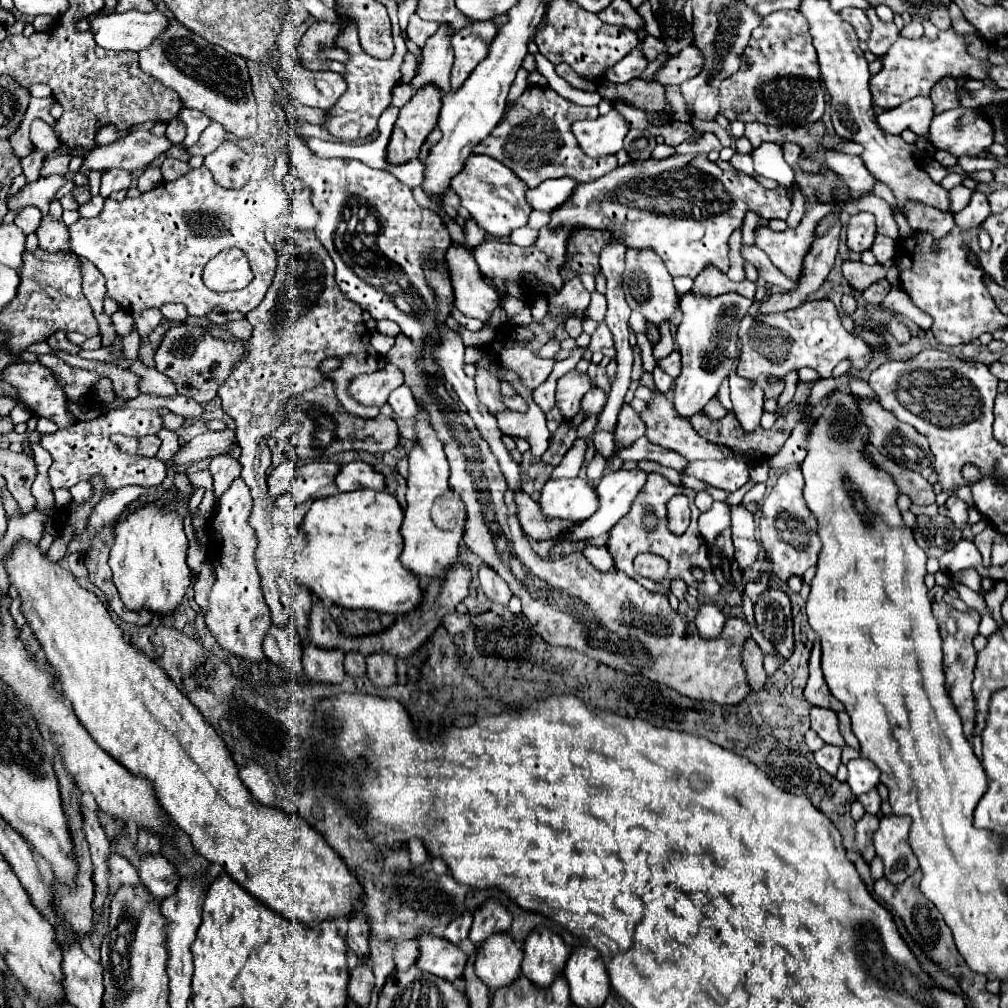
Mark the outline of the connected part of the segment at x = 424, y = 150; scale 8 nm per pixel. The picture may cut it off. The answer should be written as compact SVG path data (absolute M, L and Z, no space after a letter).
M435 127L433 131L431 131L431 135L425 139L425 143L423 143L423 147L421 147L421 155L419 155L419 159L423 161L423 157L431 151L431 147L437 143L441 139L441 129L439 127Z

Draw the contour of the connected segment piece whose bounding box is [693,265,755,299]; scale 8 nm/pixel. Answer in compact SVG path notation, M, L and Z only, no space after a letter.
M707 265L695 279L693 285L695 293L703 295L723 295L723 293L739 293L747 299L755 299L755 283L733 283L723 271L719 271L715 265Z

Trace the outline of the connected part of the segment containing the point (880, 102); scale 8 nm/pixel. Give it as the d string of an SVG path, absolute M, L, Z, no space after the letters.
M953 27L939 33L937 39L903 39L899 37L891 49L881 57L881 71L871 75L869 89L873 95L873 103L883 109L893 109L903 101L913 97L929 97L933 85L943 77L967 77L985 81L989 75L991 63L985 59L977 59L967 51L965 35L959 35Z

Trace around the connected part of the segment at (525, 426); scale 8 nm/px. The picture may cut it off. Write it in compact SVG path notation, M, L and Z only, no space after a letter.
M499 367L499 377L503 381L509 381L511 385L517 387L519 395L527 399L529 403L529 409L527 413L517 413L517 411L511 411L511 409L505 409L503 413L497 415L497 423L499 423L499 429L505 433L505 435L517 435L517 437L523 437L529 441L531 445L531 453L533 457L541 459L543 453L547 451L549 447L549 429L545 425L545 413L531 401L531 389L527 387L521 387L517 379L513 379L511 373L505 373L503 367Z

